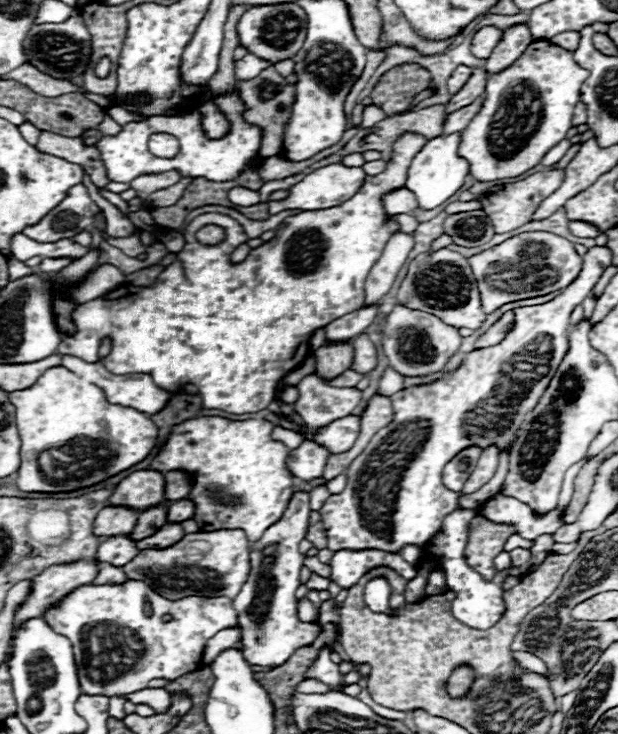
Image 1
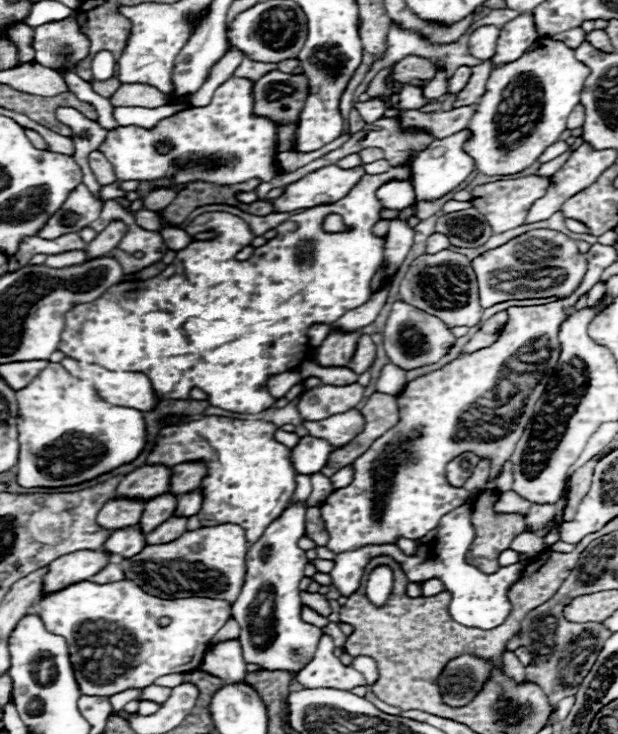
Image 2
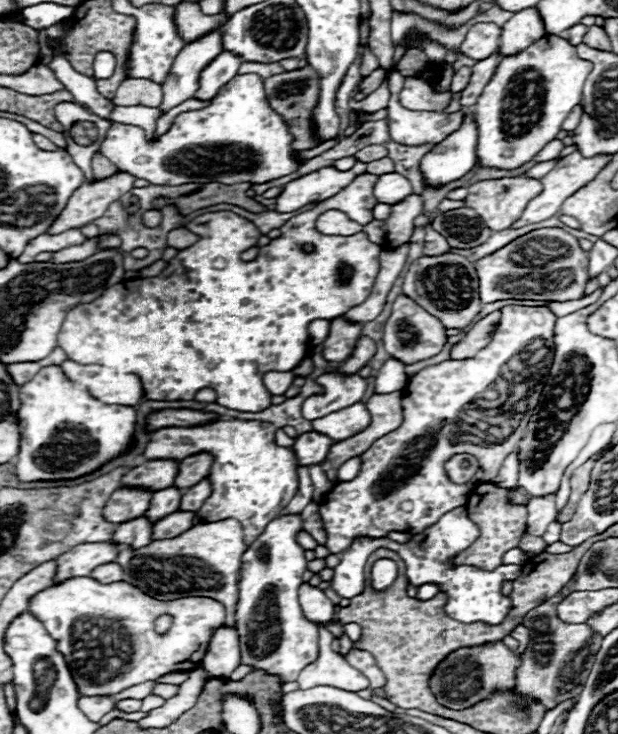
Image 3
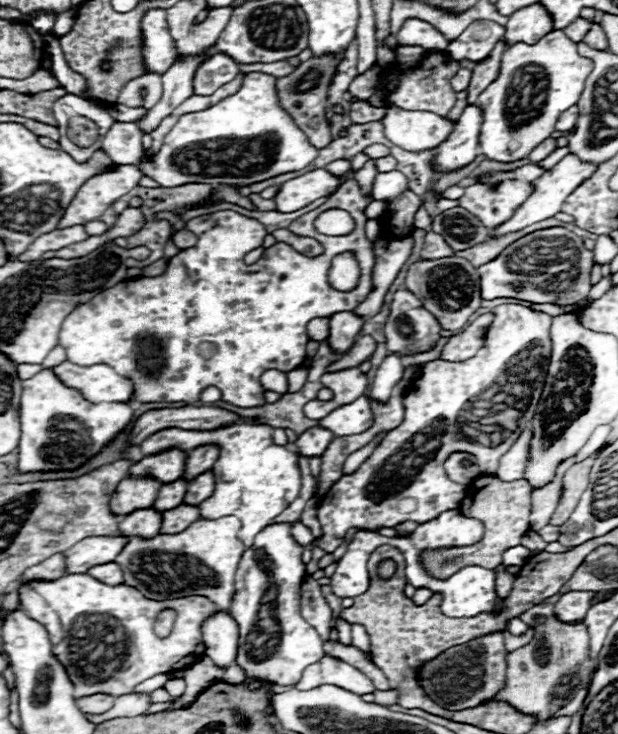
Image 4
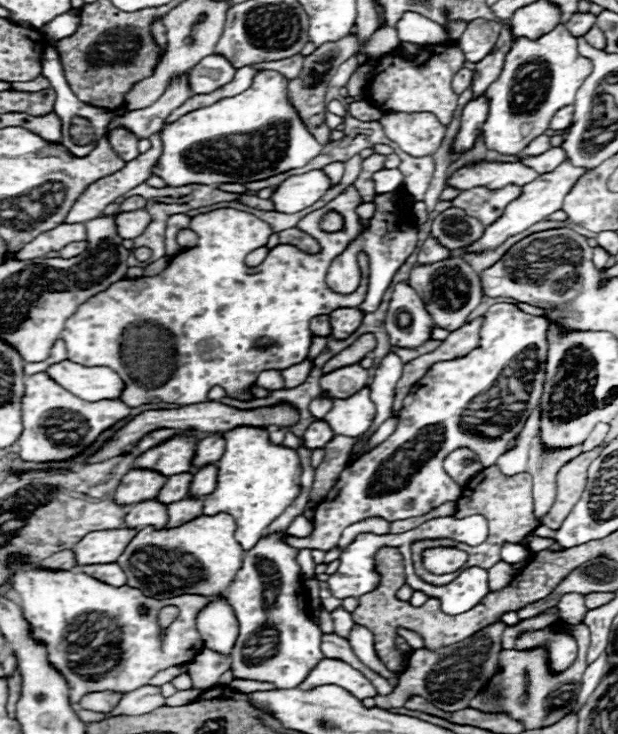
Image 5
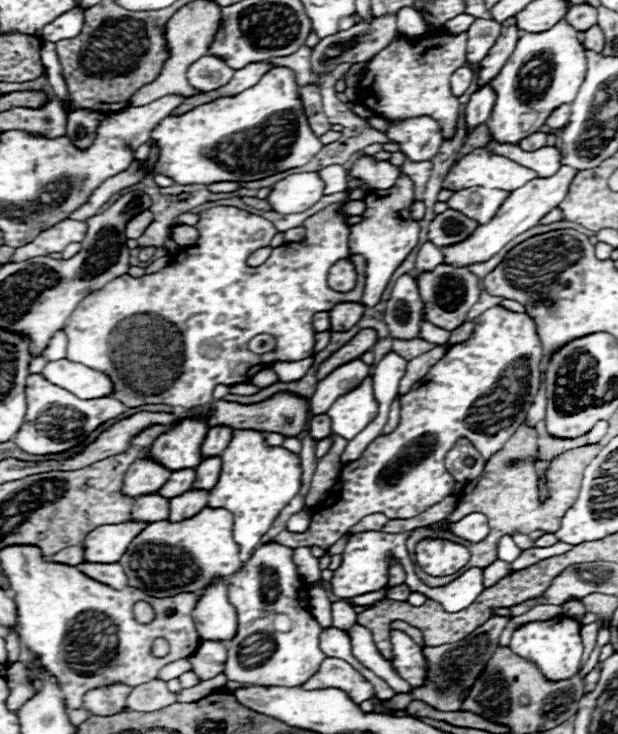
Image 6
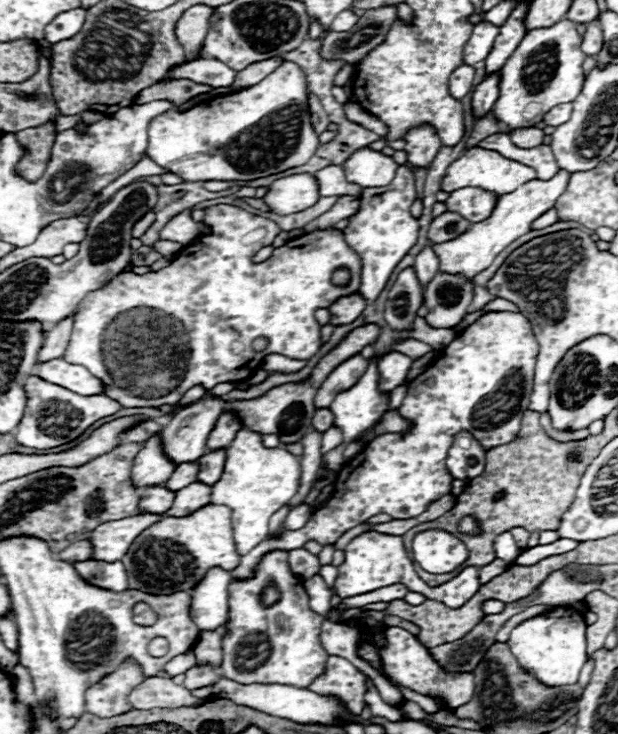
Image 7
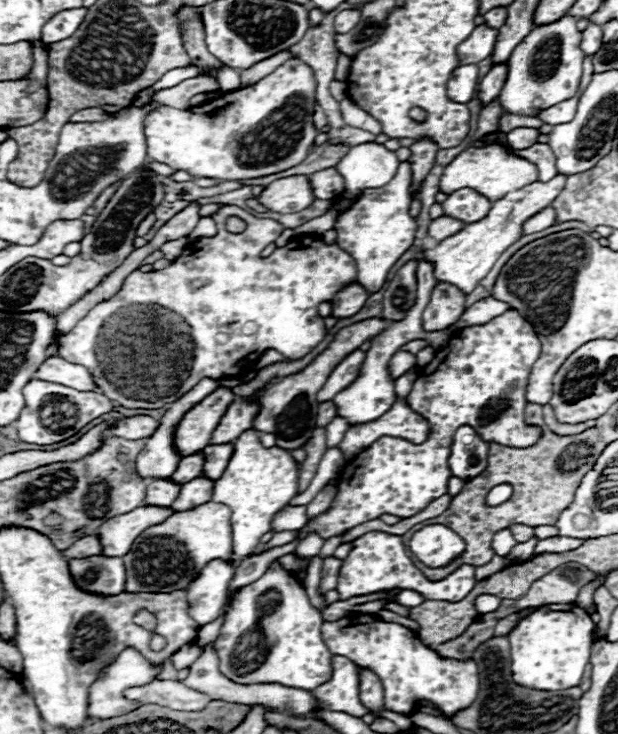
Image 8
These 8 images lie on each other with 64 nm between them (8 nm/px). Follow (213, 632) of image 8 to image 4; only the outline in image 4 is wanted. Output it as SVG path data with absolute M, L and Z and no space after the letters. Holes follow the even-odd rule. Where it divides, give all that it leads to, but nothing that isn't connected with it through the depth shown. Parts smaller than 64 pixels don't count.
M206 654L200 656L190 668L184 670L186 692L182 694L180 702L176 702L174 708L186 708L186 706L190 706L198 698L198 694L202 690L206 690L210 684L222 680L222 674L224 674L224 670L218 668Z

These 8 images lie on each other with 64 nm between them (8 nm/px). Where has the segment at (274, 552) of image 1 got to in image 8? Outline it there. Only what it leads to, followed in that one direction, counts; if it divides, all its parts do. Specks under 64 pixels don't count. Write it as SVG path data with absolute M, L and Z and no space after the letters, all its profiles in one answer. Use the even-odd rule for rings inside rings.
M272 562L260 580L234 594L216 640L220 672L236 684L254 684L258 680L262 684L278 682L290 688L314 690L332 678L332 654L320 638L322 622L320 610L310 606L300 580ZM256 648L266 648L266 654L264 660L258 660L258 668L250 672L250 652L256 652Z

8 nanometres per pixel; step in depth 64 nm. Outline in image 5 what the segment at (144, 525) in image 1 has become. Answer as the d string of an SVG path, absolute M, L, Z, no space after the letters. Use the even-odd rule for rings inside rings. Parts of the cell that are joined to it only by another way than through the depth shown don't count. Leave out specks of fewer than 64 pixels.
M182 472L178 476L170 476L168 482L162 486L162 490L158 492L158 500L164 504L170 504L170 502L186 498L188 488L192 484L192 478L194 478L192 472Z

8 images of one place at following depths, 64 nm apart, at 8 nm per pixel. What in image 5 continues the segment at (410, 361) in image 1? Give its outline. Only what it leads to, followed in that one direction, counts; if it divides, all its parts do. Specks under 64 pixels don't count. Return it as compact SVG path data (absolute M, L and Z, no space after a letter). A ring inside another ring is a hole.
M398 282L388 304L384 328L392 346L414 348L430 340L430 328L434 328L422 298L408 282Z

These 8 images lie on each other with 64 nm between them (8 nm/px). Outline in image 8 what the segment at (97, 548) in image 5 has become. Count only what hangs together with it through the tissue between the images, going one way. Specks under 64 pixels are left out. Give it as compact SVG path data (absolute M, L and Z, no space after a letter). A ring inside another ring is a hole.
M138 506L134 512L128 512L126 516L114 516L114 520L106 520L102 528L98 528L98 536L104 546L104 556L124 556L130 552L132 542L154 524L164 522L168 516L172 516L172 508L156 508L156 506Z

